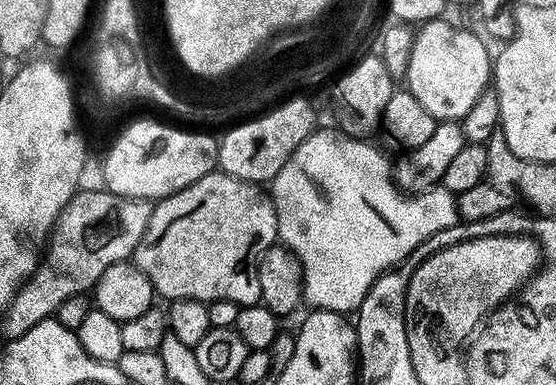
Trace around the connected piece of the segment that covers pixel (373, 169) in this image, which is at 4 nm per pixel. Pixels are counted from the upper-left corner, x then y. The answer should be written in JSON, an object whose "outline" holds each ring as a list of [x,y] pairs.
{"outline":[[[322,129],[314,130],[309,137],[304,140],[295,151],[292,157],[288,157],[288,161],[284,161],[284,165],[280,169],[280,173],[276,173],[276,177],[272,180],[272,198],[274,201],[274,212],[278,214],[278,239],[290,250],[296,253],[296,257],[302,266],[304,273],[304,293],[303,300],[311,308],[320,311],[341,311],[343,313],[357,312],[358,306],[364,301],[364,297],[368,293],[372,284],[378,280],[385,271],[392,270],[397,267],[400,261],[404,261],[404,257],[408,257],[408,253],[412,253],[412,249],[416,249],[416,245],[420,245],[420,241],[428,241],[428,237],[432,237],[432,233],[440,233],[440,229],[448,229],[455,227],[460,222],[458,213],[458,200],[456,196],[444,186],[430,188],[429,191],[422,191],[418,195],[407,195],[406,192],[399,189],[398,184],[394,182],[392,174],[391,160],[386,160],[372,144],[368,143],[365,138],[345,135],[338,129],[333,131],[322,131]]]}

